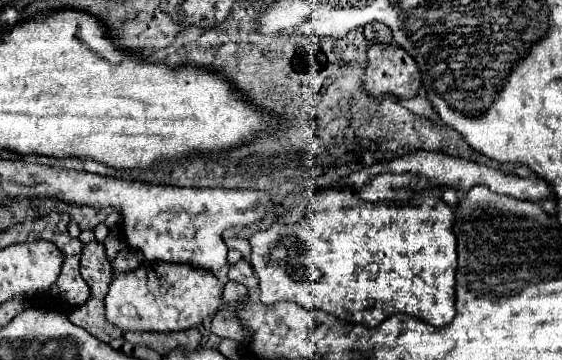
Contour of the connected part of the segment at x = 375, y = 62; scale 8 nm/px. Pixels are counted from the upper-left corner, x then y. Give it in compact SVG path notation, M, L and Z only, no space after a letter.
M372 43L366 49L368 65L364 73L364 91L370 97L394 95L412 99L420 87L420 71L416 61L394 43Z

